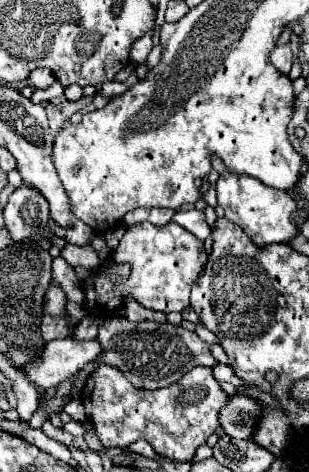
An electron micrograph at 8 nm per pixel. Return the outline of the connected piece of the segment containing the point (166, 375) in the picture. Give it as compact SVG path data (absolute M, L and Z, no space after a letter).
M107 317L103 319L99 327L99 341L103 350L98 359L88 363L81 371L73 375L73 378L85 381L97 365L107 363L107 365L117 367L139 389L161 389L179 381L189 369L197 365L213 367L219 363L211 355L209 343L201 341L197 333L187 331L181 325L171 325L171 323L163 323L163 325L155 321L131 323L125 317Z

